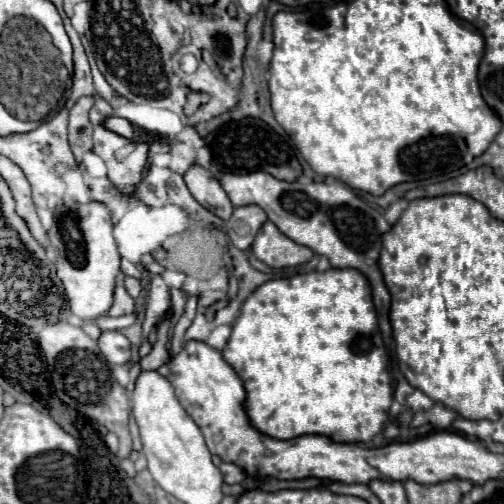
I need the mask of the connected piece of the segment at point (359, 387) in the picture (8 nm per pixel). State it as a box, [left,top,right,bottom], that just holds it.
[222,268,392,442]

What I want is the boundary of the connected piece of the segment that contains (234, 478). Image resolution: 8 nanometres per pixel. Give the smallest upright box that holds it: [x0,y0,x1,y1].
[220,464,246,484]

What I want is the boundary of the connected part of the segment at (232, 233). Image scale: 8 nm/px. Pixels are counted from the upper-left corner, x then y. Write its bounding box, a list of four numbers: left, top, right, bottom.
[226,206,268,250]

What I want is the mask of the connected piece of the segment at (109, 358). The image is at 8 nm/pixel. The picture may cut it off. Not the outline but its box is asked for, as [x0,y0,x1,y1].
[98,332,130,367]

